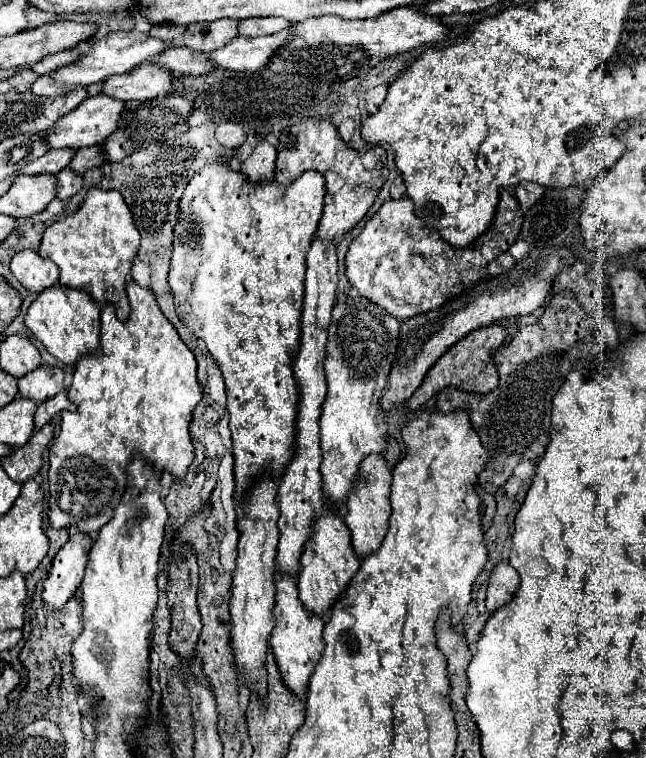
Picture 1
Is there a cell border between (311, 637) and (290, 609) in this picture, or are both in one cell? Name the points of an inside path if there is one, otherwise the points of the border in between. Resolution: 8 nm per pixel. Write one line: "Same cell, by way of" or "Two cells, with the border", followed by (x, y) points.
Same cell, by way of (304, 620)

